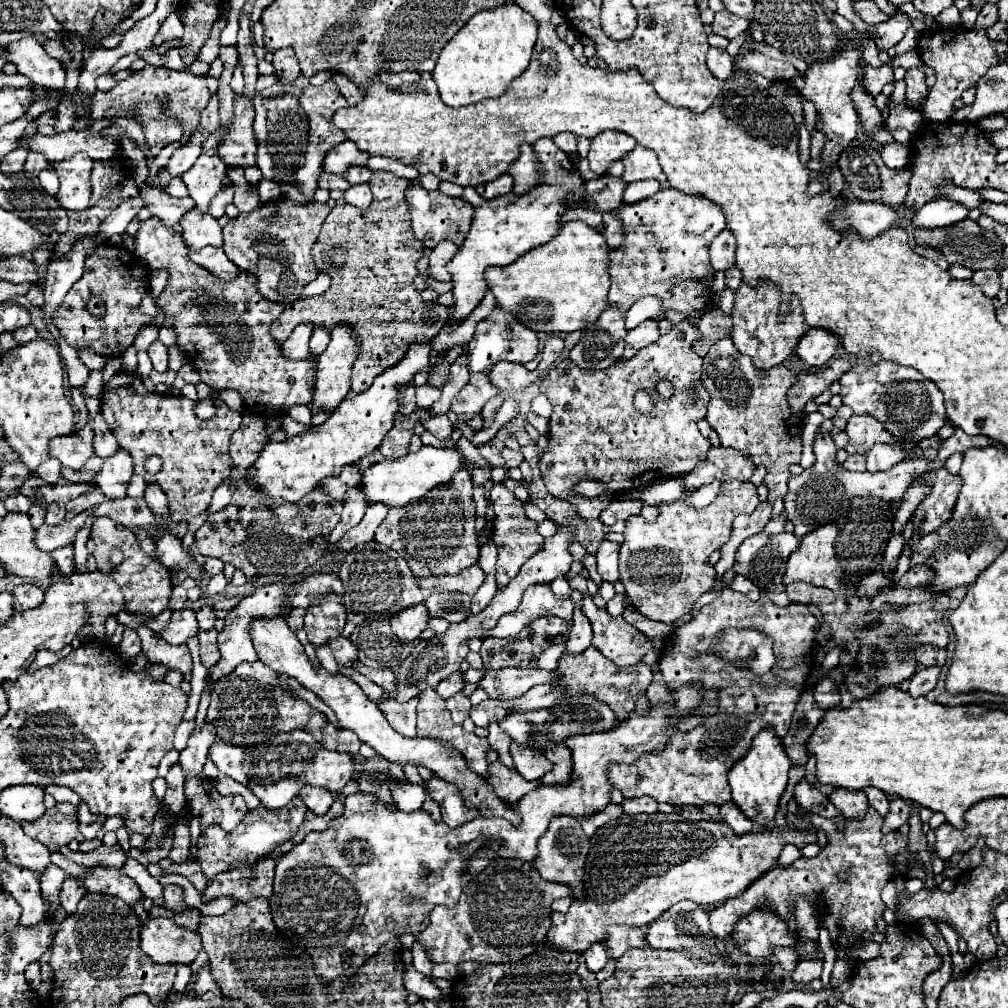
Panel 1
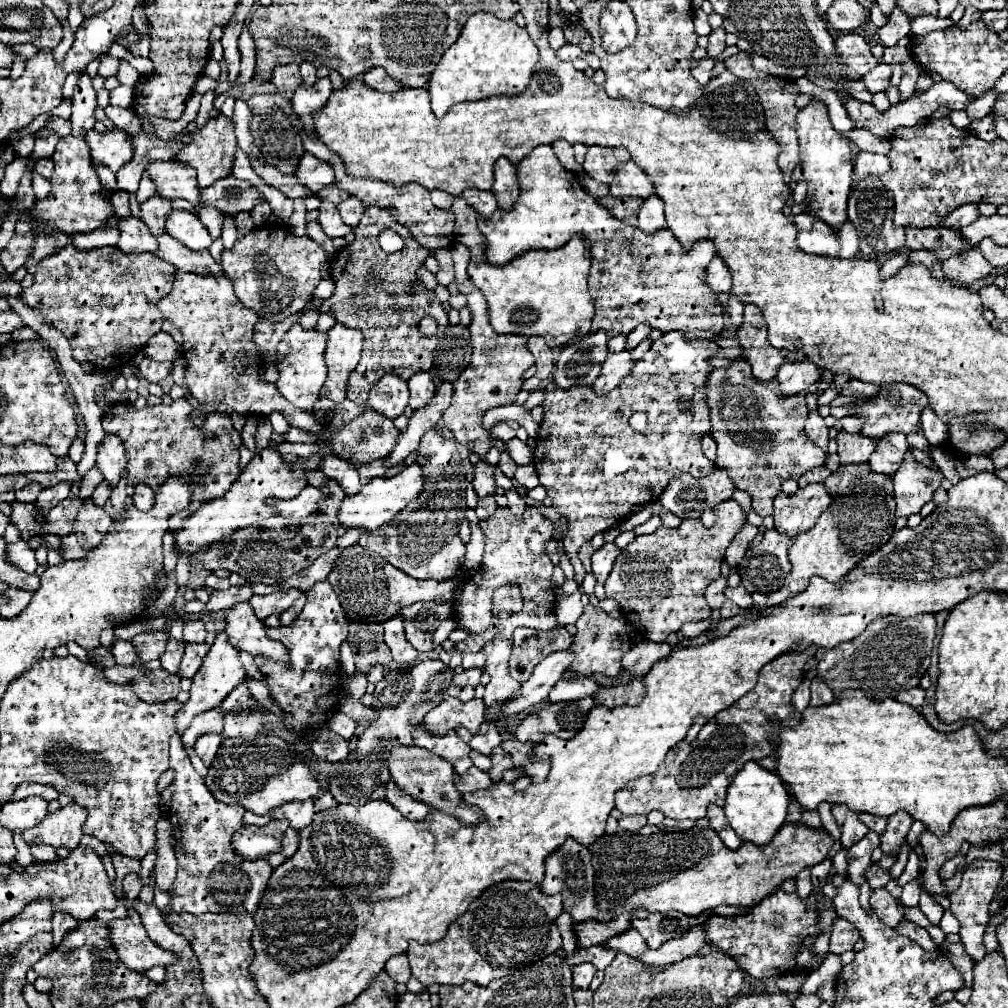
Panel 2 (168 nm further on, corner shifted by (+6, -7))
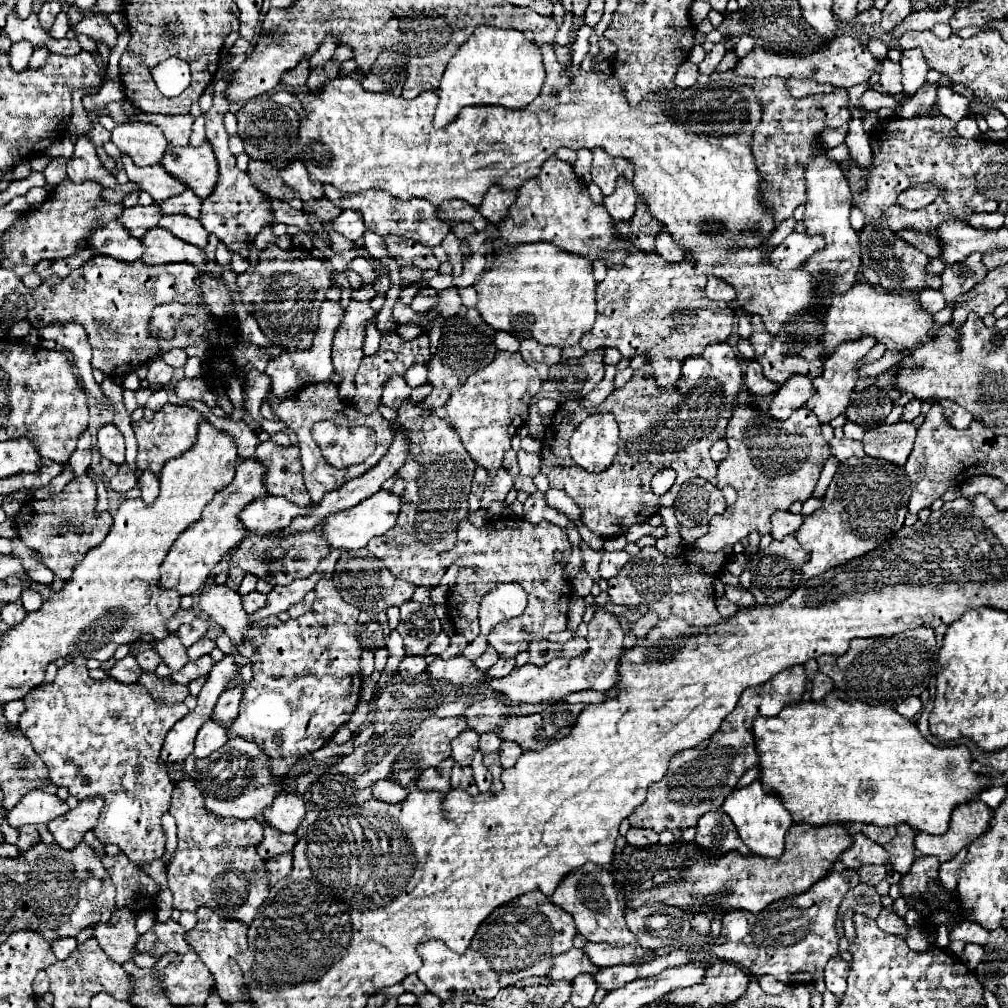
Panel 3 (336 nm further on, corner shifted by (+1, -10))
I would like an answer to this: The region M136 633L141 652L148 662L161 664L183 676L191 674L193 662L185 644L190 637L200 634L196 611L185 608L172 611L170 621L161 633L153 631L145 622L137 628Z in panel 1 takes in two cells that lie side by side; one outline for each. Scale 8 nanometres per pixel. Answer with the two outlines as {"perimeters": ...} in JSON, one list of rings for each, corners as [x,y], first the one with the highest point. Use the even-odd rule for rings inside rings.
{"perimeters":[[[[183,608],[172,611],[170,621],[166,624],[166,628],[159,633],[159,637],[171,645],[182,645],[186,644],[190,637],[198,637],[199,634],[196,611]]],[[[145,622],[137,628],[136,633],[141,643],[141,652],[147,657],[148,662],[161,664],[183,676],[191,674],[193,662],[187,645],[171,645],[160,638],[159,633],[153,631]]]]}

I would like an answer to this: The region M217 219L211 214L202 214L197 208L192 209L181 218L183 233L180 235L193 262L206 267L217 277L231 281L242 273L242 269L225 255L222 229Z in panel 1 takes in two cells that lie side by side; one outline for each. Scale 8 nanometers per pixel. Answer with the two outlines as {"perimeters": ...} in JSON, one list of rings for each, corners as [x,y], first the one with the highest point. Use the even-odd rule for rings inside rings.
{"perimeters":[[[[197,208],[188,211],[180,221],[183,228],[180,235],[186,247],[193,251],[200,251],[207,246],[222,248],[224,240],[217,219],[211,214],[202,214]]],[[[207,246],[200,251],[189,250],[189,257],[193,262],[227,281],[236,279],[242,273],[242,269],[230,261],[222,248]]]]}

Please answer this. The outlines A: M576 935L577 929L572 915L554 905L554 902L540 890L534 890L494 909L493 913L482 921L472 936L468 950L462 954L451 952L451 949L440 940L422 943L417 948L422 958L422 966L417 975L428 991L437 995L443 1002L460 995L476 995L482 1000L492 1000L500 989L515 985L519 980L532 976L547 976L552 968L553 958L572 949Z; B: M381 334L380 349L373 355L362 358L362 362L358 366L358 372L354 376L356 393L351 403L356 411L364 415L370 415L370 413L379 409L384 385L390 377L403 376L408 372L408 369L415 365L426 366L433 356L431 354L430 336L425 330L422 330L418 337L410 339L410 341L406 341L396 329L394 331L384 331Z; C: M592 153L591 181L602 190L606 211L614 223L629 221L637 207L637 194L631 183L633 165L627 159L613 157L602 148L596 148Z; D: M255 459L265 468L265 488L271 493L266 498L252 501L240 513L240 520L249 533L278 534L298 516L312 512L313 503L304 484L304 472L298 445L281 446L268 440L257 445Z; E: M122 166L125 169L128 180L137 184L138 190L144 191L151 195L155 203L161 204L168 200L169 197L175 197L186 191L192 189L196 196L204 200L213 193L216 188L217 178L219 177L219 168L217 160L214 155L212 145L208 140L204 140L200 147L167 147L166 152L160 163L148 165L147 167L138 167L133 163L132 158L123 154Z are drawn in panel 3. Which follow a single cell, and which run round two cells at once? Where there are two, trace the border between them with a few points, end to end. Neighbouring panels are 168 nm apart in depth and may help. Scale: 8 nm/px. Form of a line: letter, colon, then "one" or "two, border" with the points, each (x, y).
A: one
B: one
C: two, border (630, 180), (622, 177), (616, 183), (611, 193), (605, 196)
D: two, border (271, 495), (281, 495), (296, 504), (312, 505)
E: two, border (159, 163), (174, 176), (189, 187)

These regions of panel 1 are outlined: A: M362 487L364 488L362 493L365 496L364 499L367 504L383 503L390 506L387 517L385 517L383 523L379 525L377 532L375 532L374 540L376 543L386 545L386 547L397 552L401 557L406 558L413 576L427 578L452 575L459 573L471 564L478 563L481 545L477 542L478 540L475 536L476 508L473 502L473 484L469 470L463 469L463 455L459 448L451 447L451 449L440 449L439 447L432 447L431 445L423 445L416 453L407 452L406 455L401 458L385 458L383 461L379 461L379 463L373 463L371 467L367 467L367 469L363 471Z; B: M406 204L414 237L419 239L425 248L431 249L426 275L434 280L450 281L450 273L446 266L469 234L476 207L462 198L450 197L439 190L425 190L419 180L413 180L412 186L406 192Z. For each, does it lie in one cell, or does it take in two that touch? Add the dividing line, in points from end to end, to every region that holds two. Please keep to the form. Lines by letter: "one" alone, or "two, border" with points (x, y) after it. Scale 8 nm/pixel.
A: two, border (462, 469), (458, 470), (447, 484), (435, 486), (425, 496), (402, 505), (390, 506)
B: two, border (457, 247), (449, 240), (444, 240), (439, 241), (431, 249)

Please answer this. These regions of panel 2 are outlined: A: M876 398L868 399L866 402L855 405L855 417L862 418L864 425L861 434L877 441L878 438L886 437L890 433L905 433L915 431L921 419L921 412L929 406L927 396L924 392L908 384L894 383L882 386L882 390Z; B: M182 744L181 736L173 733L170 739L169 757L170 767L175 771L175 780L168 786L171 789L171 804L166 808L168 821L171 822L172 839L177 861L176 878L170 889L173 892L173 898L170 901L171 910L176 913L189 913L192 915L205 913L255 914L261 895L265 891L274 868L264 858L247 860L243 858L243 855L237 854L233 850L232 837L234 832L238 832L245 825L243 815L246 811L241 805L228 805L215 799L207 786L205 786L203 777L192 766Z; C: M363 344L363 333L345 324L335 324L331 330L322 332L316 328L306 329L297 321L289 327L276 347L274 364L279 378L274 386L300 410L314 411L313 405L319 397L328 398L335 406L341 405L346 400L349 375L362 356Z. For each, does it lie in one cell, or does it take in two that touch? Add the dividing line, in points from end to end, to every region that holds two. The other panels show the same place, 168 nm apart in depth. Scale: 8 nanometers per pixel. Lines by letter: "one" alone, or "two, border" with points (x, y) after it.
A: one
B: one
C: two, border (327, 332), (323, 355), (327, 372), (324, 383), (319, 391), (320, 396)

